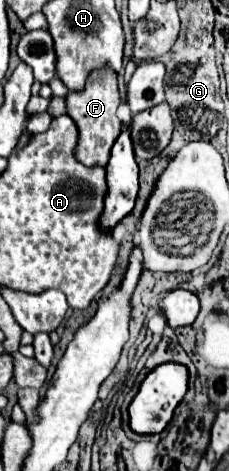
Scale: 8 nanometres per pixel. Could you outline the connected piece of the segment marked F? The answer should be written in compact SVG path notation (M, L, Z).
M108 65L94 69L90 73L90 79L86 79L86 85L82 91L72 91L66 97L68 115L76 121L80 139L78 139L78 159L84 165L106 165L110 159L110 149L114 141L118 139L118 133L122 131L122 121L116 117L116 109L120 105L120 93L118 93L118 77L116 71Z

